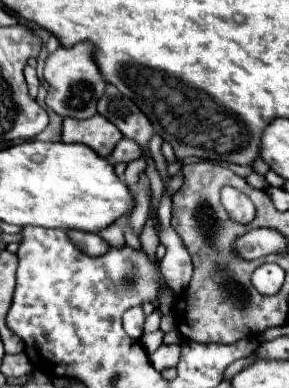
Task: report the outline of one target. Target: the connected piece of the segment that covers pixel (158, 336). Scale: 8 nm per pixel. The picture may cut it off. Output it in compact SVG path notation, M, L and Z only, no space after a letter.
M161 329L155 331L155 333L147 333L147 335L143 335L141 345L145 347L145 351L147 351L149 355L161 347L161 343L163 343L163 335L165 335L165 333L163 333Z

